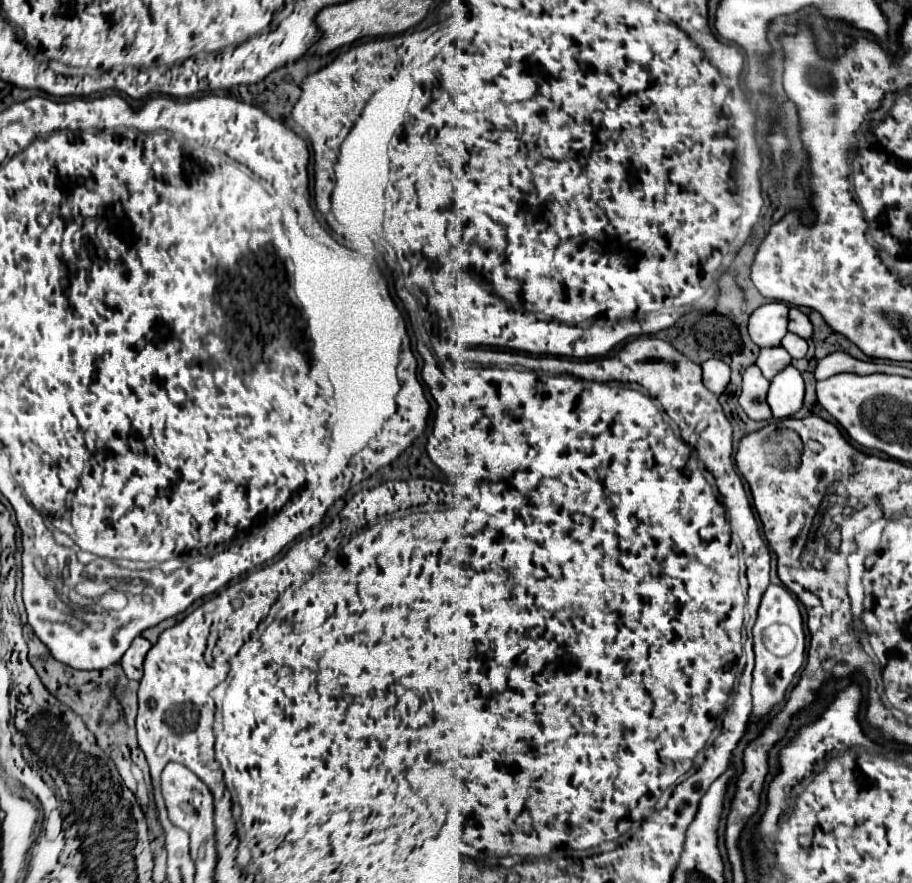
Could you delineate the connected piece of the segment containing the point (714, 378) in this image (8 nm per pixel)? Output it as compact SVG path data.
M709 359L701 367L703 367L703 383L705 383L705 387L711 389L719 397L725 391L725 387L729 385L729 379L731 379L729 365L725 365L719 359Z

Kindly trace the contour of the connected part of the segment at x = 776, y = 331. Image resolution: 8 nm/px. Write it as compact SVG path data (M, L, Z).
M781 301L761 305L749 317L749 335L759 347L777 347L787 333L789 307Z

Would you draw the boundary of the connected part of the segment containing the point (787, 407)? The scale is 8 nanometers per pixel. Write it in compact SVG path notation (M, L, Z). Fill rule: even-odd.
M789 365L785 371L773 377L767 403L773 411L775 419L785 419L795 415L801 405L803 405L803 395L805 395L805 383L801 373Z

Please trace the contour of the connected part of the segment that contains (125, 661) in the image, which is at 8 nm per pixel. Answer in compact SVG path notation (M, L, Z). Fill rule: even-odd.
M137 637L131 643L129 651L123 655L121 665L123 665L125 675L129 679L137 679L137 681L141 679L141 675L143 675L143 661L145 661L145 655L149 653L149 649L151 649L151 643L145 637Z

